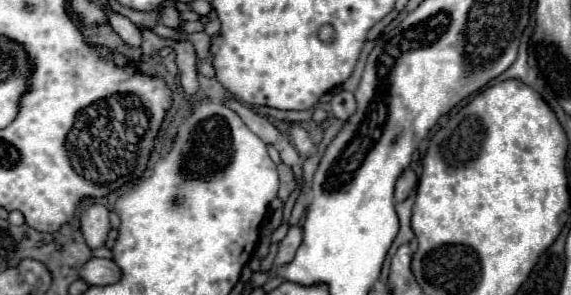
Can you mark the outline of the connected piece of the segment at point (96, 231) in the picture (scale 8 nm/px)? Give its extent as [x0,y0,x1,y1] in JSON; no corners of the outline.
[80,203,112,249]

